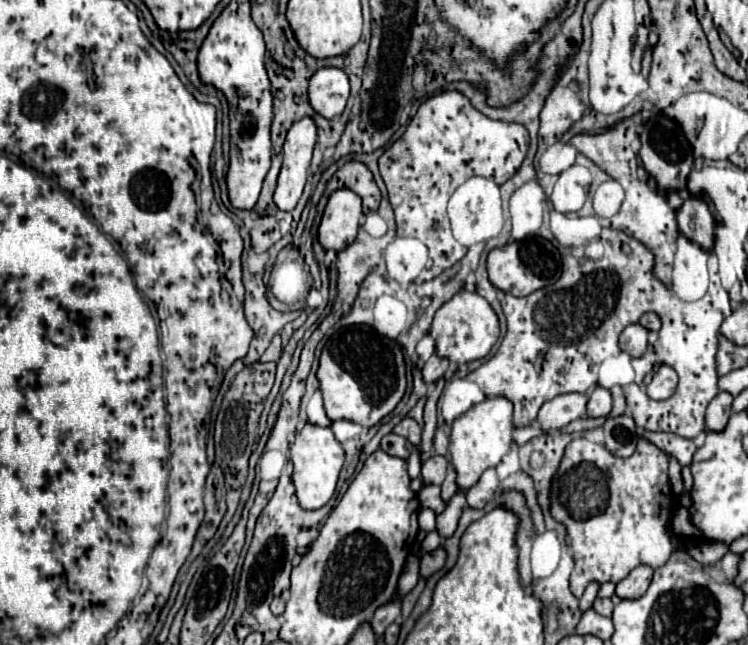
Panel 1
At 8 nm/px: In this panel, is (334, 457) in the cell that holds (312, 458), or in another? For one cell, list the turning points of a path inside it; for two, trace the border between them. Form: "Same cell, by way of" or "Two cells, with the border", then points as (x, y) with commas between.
Same cell, by way of (328, 467)

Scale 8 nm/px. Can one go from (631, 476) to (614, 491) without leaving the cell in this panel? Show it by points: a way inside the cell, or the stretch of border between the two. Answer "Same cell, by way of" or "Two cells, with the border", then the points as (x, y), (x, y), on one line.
Same cell, by way of (621, 483)

